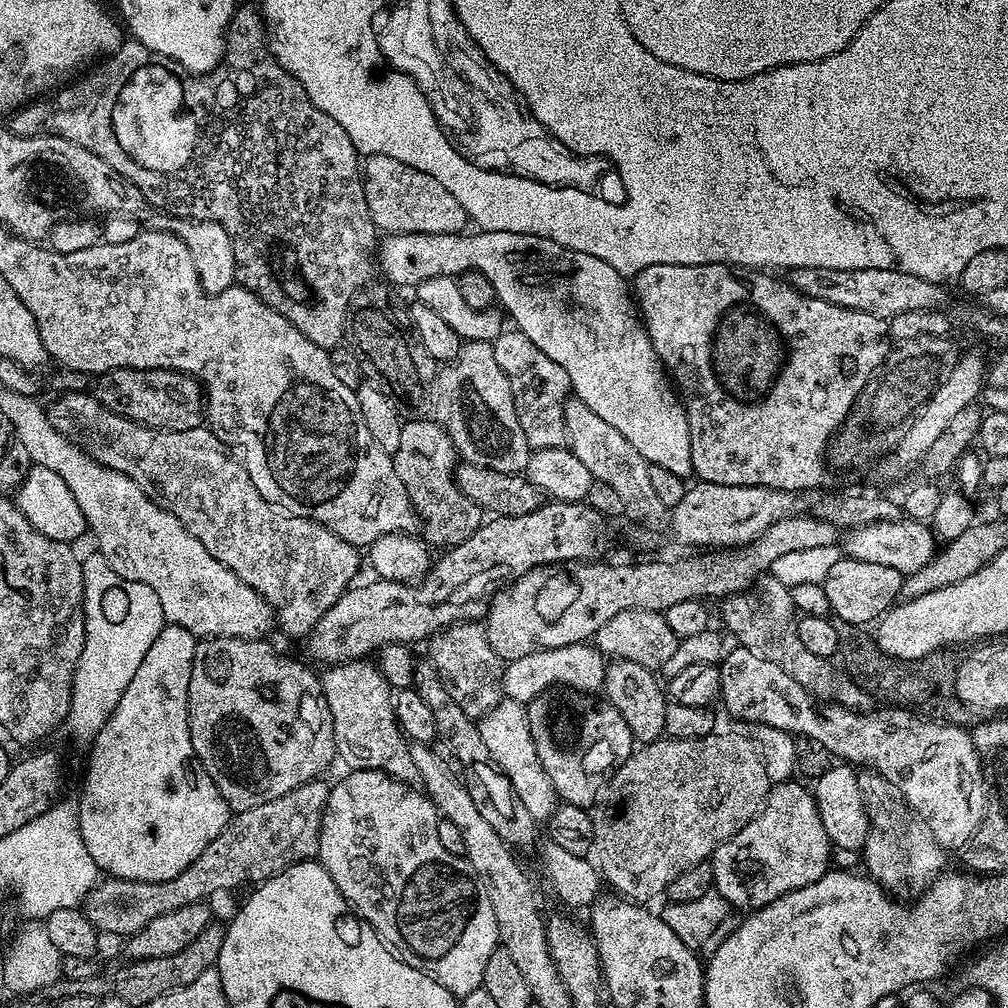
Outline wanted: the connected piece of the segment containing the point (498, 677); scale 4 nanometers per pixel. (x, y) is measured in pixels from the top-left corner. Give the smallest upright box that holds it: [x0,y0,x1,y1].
[427,622,505,718]

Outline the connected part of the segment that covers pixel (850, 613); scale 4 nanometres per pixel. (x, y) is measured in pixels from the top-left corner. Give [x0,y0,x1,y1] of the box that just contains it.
[823,558,905,626]

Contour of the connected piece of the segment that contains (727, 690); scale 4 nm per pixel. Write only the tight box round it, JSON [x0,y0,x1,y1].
[718,648,990,850]

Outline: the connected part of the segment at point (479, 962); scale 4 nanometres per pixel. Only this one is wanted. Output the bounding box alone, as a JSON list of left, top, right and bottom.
[318,768,500,998]

